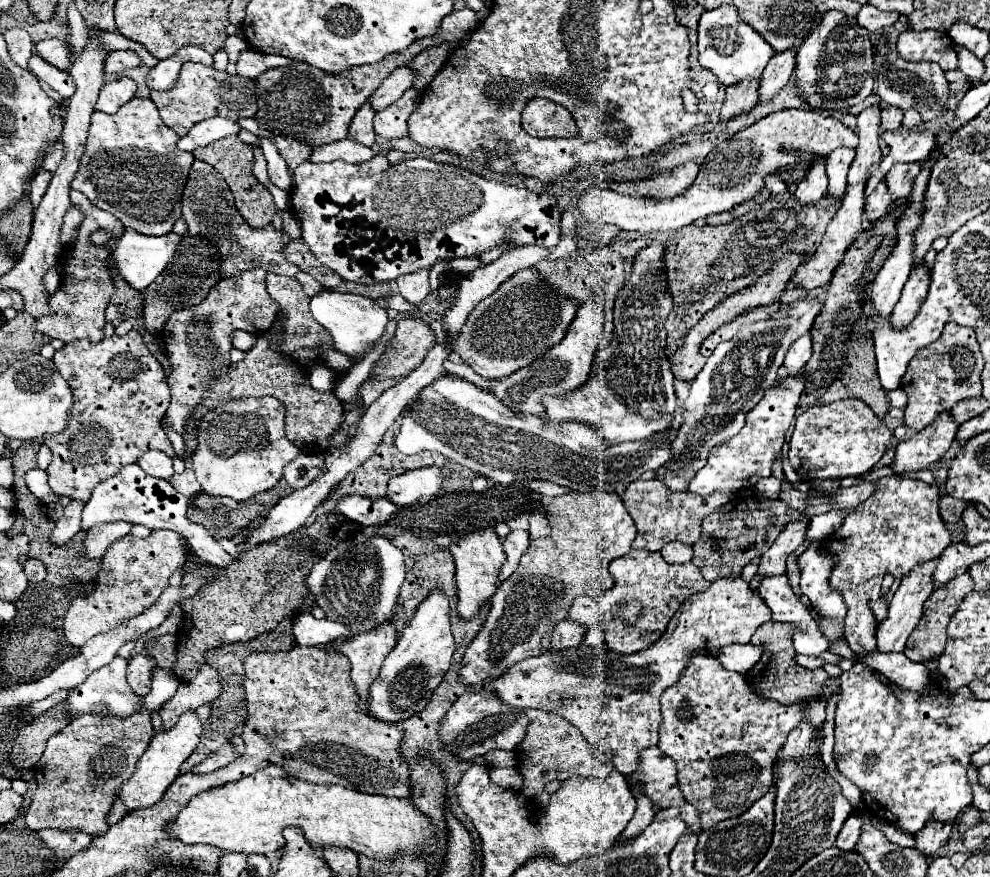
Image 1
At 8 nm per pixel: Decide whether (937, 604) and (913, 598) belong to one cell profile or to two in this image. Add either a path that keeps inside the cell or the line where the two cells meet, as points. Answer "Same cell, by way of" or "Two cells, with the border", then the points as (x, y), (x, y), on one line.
Two cells, with the border (903, 653), (911, 632), (919, 625), (920, 619), (923, 617), (925, 602), (927, 602), (936, 589)

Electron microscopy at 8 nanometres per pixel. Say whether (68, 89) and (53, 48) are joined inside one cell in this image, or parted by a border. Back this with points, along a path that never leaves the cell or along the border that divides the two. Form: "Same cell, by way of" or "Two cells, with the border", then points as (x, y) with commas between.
Two cells, with the border (34, 53), (40, 54), (44, 61), (56, 66), (59, 70), (69, 71)

